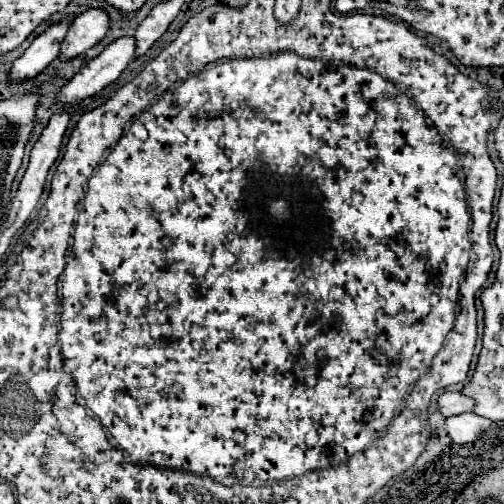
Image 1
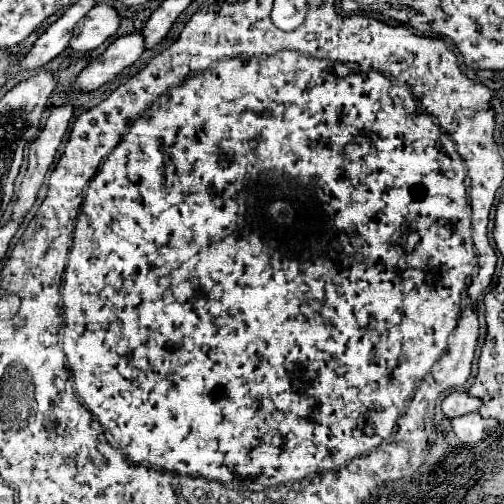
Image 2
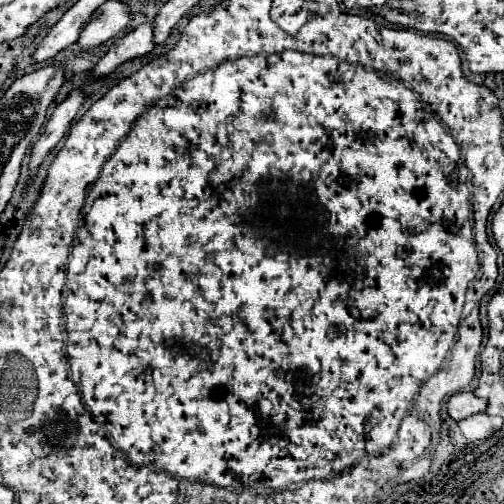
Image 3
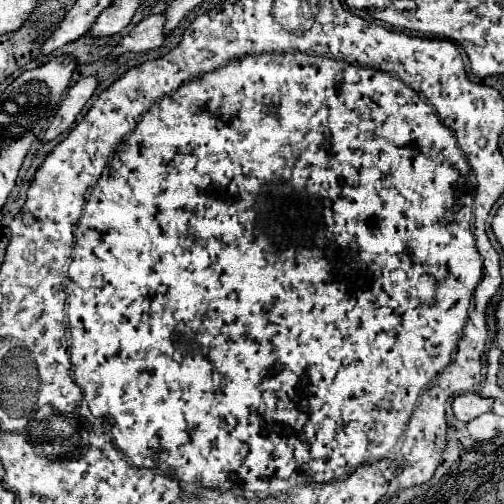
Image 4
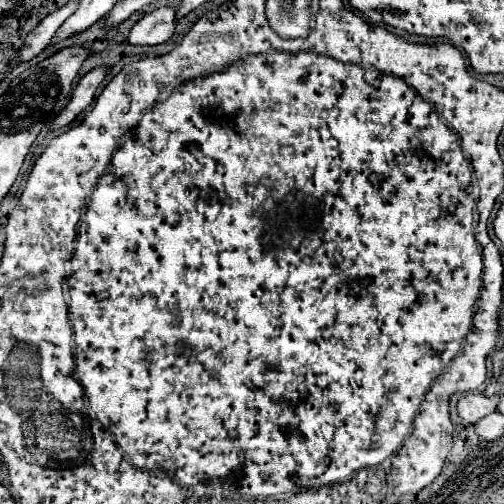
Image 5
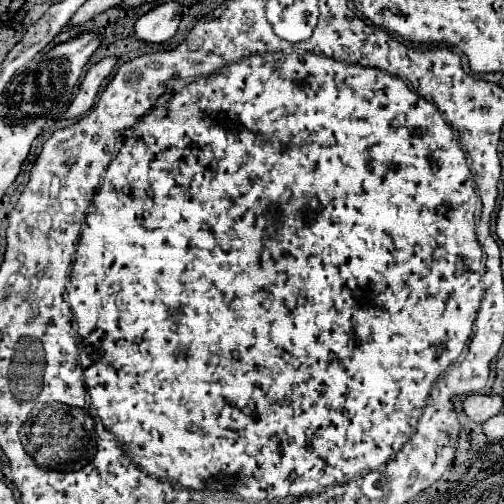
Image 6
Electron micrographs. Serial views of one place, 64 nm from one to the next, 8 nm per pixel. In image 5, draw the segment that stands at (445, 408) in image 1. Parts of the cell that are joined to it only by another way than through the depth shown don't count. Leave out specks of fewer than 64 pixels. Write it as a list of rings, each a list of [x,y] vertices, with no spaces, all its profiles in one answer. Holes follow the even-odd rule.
[[[464,394],[458,400],[458,414],[464,422],[476,424],[482,416],[492,414],[498,408],[498,396],[484,396],[484,394]]]

